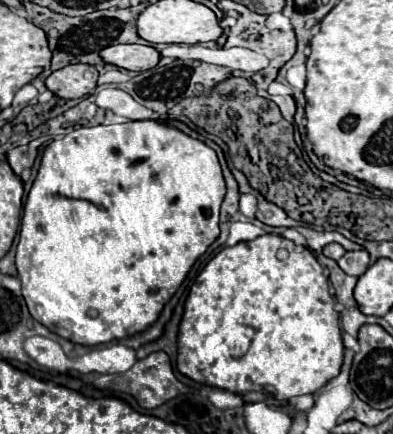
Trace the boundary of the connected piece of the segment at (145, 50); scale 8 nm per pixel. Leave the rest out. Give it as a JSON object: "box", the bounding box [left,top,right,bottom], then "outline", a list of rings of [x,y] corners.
{"box":[100,45,160,71],"outline":[[[110,45],[100,51],[100,57],[128,71],[146,71],[156,67],[160,53],[152,45]]]}

